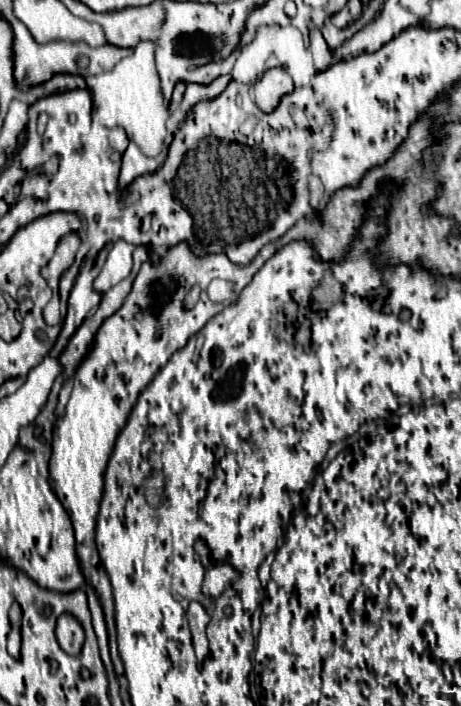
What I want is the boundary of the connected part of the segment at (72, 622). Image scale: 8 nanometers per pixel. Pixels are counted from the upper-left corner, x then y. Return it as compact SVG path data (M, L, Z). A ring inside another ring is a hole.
M64 612L58 622L56 622L56 638L60 648L70 654L70 656L78 656L84 644L84 630L82 624L68 612Z

